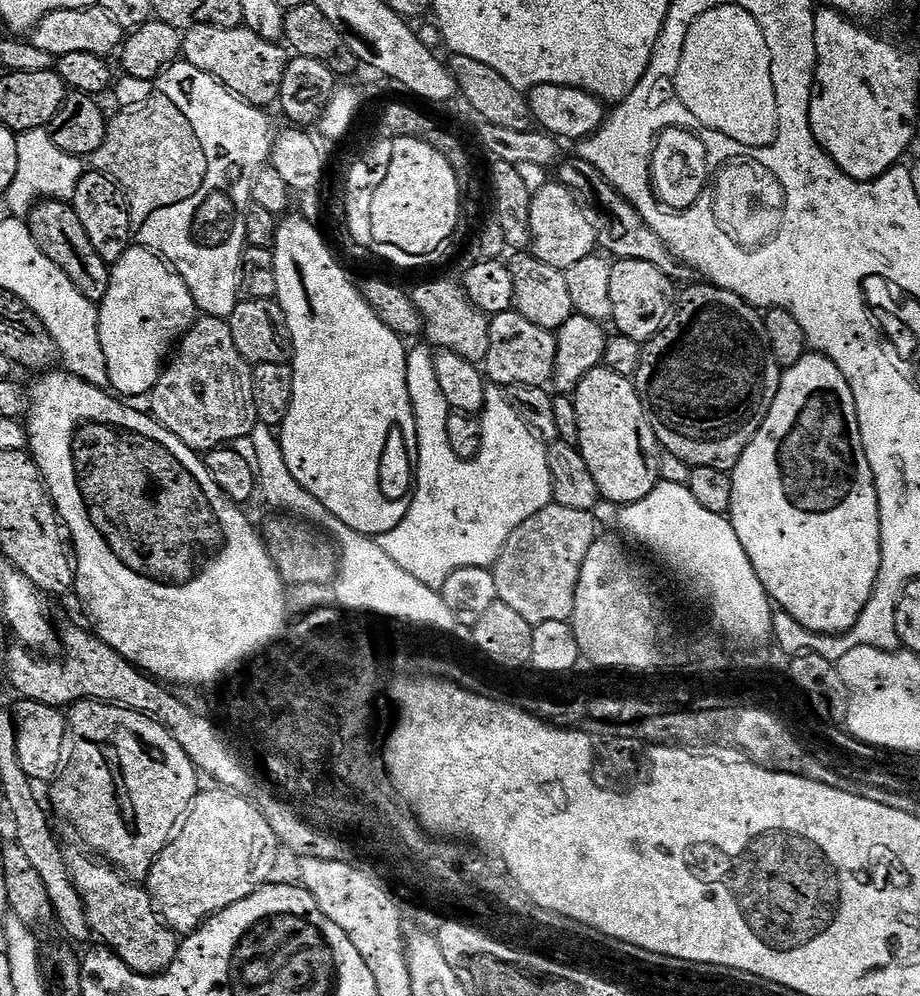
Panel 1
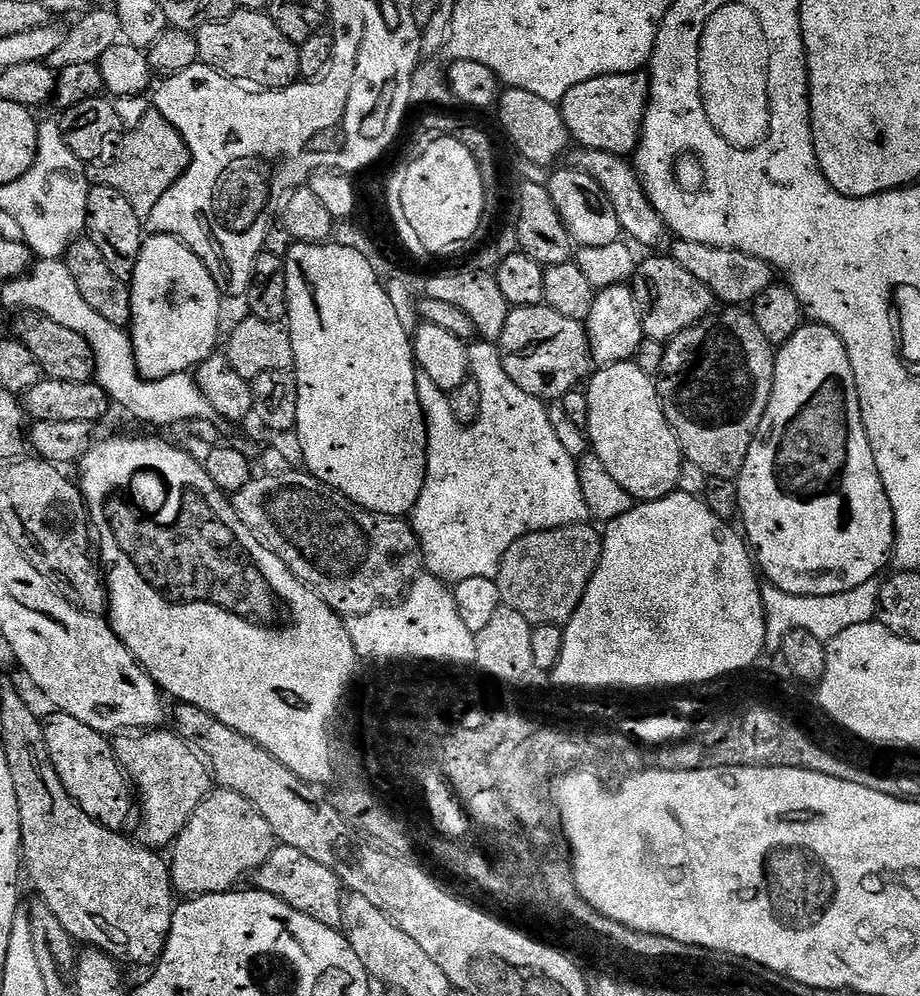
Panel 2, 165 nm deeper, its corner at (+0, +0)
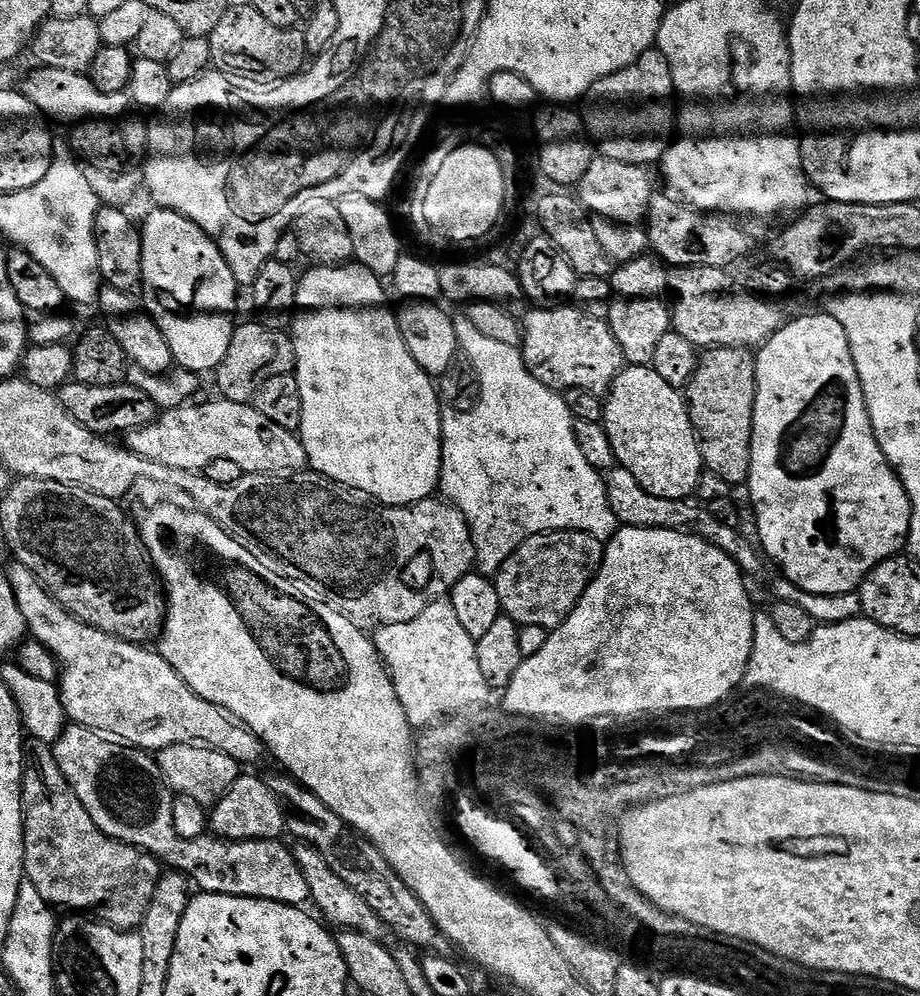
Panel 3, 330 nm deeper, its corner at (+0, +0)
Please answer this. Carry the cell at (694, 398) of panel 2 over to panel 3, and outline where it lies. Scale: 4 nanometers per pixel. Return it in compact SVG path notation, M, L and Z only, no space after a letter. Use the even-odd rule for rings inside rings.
M713 348L705 351L699 357L696 365L696 375L688 381L686 385L686 399L688 402L688 413L692 419L692 425L696 431L696 436L700 439L700 449L704 459L704 467L714 474L722 474L726 482L733 486L747 485L748 475L750 474L750 462L752 461L752 427L754 426L754 402L756 401L756 357L747 348Z

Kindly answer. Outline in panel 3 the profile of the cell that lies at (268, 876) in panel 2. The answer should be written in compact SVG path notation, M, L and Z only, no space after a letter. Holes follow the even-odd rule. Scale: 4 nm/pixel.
M69 723L64 733L52 745L52 753L58 762L58 770L66 778L70 790L78 794L78 802L86 806L86 814L94 818L94 826L115 840L142 848L169 869L182 872L200 892L222 894L234 898L254 898L269 900L279 904L289 904L299 908L311 901L310 886L306 884L306 874L298 866L295 851L278 840L225 840L215 834L205 834L198 838L178 838L174 830L174 793L164 780L159 763L143 748L134 748L130 744L117 742L105 733L95 732L81 724Z

